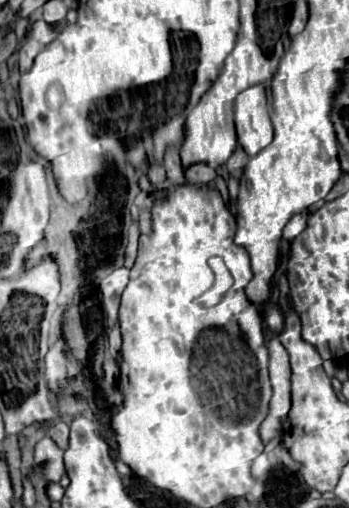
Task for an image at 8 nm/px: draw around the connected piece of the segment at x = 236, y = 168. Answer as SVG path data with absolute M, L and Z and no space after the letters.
M238 147L238 149L234 151L234 155L232 155L232 157L228 159L228 163L226 163L226 167L228 167L230 175L232 175L236 181L240 181L240 177L242 177L242 171L244 171L246 163L248 163L248 155L242 151L242 147Z

